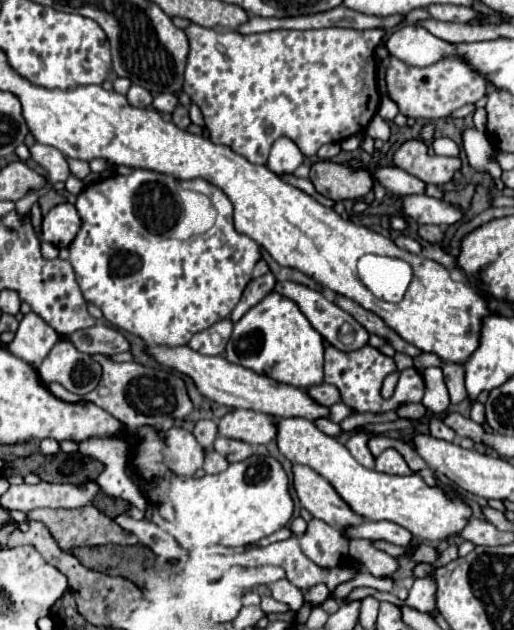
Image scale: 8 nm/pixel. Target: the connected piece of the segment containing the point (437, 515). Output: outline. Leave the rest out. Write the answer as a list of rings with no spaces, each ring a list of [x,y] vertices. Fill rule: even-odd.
[[[304,417],[276,419],[276,445],[280,453],[292,463],[308,465],[316,473],[320,473],[348,503],[348,507],[366,521],[384,519],[402,525],[418,539],[446,541],[458,537],[472,519],[470,505],[456,493],[444,491],[440,485],[430,487],[420,475],[398,477],[366,469],[350,455],[350,451],[342,443],[338,443],[334,437],[324,435],[312,421]]]

